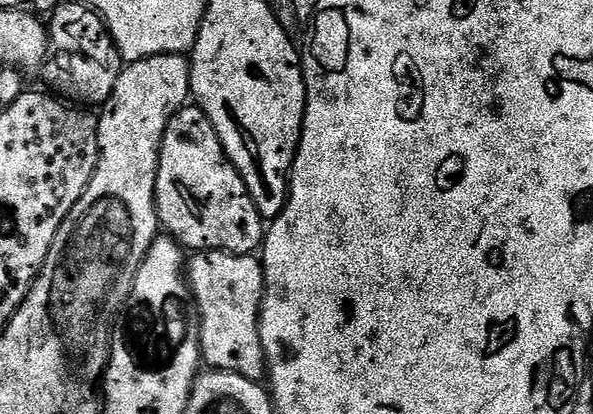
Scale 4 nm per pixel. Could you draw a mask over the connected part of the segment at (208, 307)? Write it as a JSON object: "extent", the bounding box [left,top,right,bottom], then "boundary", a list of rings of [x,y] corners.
{"extent":[185,251,268,380],"boundary":[[[201,251],[190,256],[185,274],[191,284],[195,301],[199,304],[199,344],[203,350],[203,363],[216,371],[232,371],[246,379],[262,380],[262,375],[264,378],[268,374],[267,353],[259,332],[263,296],[267,294],[262,262],[254,254],[235,255],[232,251]]]}

